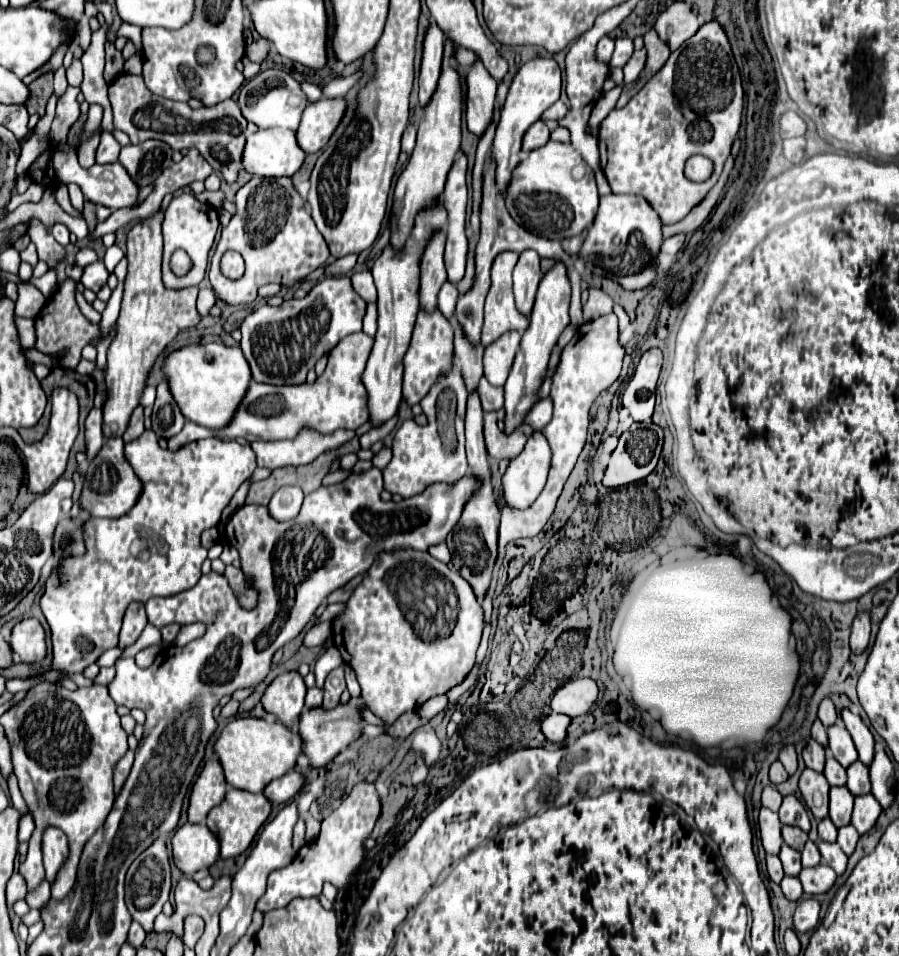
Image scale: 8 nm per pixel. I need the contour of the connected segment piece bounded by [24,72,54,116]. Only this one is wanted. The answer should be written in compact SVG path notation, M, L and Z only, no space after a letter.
M46 72L42 74L40 78L36 78L30 86L30 98L28 98L28 104L24 104L28 108L30 114L38 114L38 116L44 116L44 106L48 102L48 98L52 96L52 72Z

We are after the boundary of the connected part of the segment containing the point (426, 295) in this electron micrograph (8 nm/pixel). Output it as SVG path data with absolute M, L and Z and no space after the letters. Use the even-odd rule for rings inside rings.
M440 230L432 240L428 242L428 248L422 256L422 272L420 272L420 304L424 310L432 312L436 308L438 290L446 280L446 268L444 268L444 242L446 232Z

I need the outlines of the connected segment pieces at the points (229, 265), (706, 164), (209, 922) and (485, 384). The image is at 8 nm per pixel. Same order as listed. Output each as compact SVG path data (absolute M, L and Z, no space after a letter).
M234 250L226 252L222 256L222 260L220 260L220 270L222 270L222 274L226 278L238 280L244 274L244 260L242 260L242 256L238 252L234 252Z
M692 156L688 162L686 162L686 176L692 178L694 182L704 182L710 178L712 174L712 162L704 156Z
M222 876L214 882L210 890L202 890L194 880L180 878L174 888L176 912L170 918L158 916L154 920L154 930L182 934L182 920L188 914L198 914L206 922L204 936L218 936L218 916L230 900L230 882L230 876Z
M482 378L478 384L478 396L480 396L484 412L500 410L504 406L504 390L492 386L486 378Z

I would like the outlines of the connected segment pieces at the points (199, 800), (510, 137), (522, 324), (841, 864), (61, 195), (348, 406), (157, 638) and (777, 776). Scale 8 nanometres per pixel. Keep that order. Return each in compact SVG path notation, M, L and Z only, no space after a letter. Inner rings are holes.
M216 758L206 760L202 772L198 774L196 782L192 784L190 804L188 804L188 822L198 824L204 822L210 808L218 806L224 800L226 782L222 766Z
M532 58L530 62L522 64L510 84L504 108L502 108L502 116L496 128L496 138L494 138L494 160L498 164L496 168L496 188L504 194L506 186L512 178L512 170L518 166L520 158L520 148L522 148L522 136L524 132L530 128L530 124L534 124L536 120L540 120L542 112L546 108L550 108L558 98L560 98L560 88L562 88L562 78L560 78L560 68L556 64L554 58Z
M500 252L492 264L492 284L484 306L482 346L492 344L500 334L508 330L526 330L528 318L524 318L514 304L512 296L512 270L518 262L518 252Z
M818 842L818 850L822 854L822 862L826 862L828 866L834 868L836 874L842 874L846 870L846 862L848 862L848 856L844 856L844 852L840 850L840 846L834 842L834 844L828 844L828 842Z
M62 185L61 187L57 188L55 196L58 204L61 207L63 207L64 211L66 211L68 214L76 218L82 217L82 213L74 209L73 206L71 205L68 188L66 185Z
M356 332L340 340L340 344L328 354L328 366L322 376L316 378L314 384L302 386L270 386L270 384L256 384L248 386L240 408L236 408L236 416L228 428L208 430L200 424L186 422L182 432L168 440L170 450L178 450L184 444L200 442L204 438L246 438L248 442L262 440L286 440L300 432L300 428L310 426L318 432L334 432L338 428L356 430L364 422L368 422L368 408L366 408L366 388L362 384L362 372L366 368L366 360L372 350L372 338L364 332Z
M148 624L148 626L144 628L144 632L140 634L140 638L123 651L121 658L135 657L140 650L146 648L146 646L152 646L152 644L160 646L160 644L162 644L162 636L160 636L160 630L158 630L158 628L154 628L152 624Z
M774 762L770 766L770 782L772 784L780 784L784 780L788 780L788 772L784 772L784 766L780 762Z

